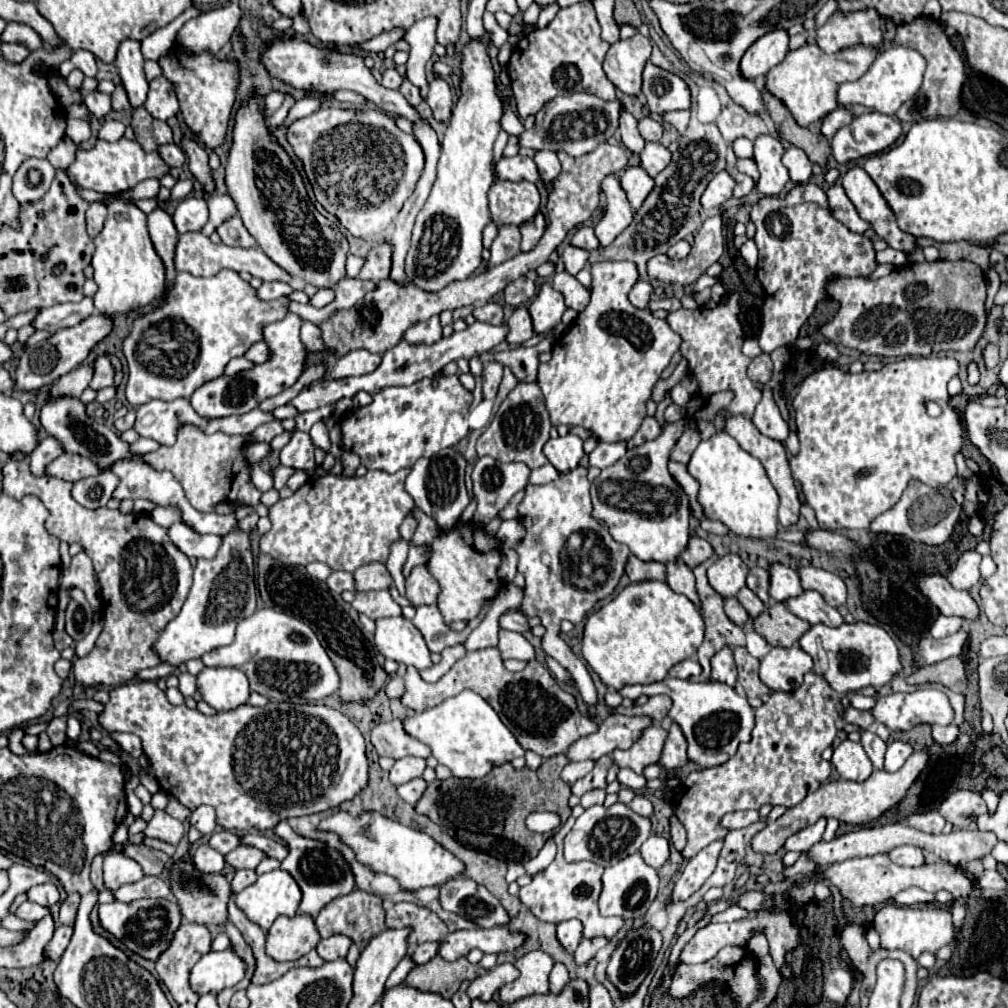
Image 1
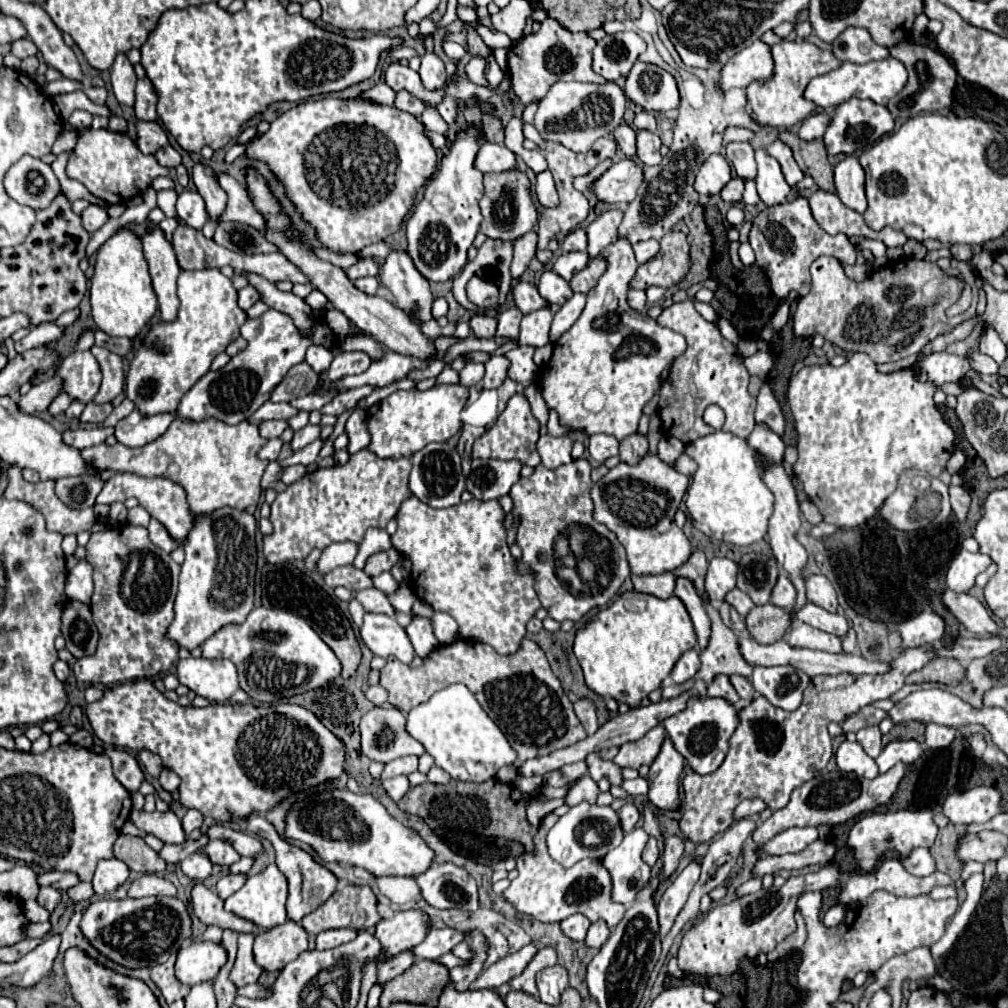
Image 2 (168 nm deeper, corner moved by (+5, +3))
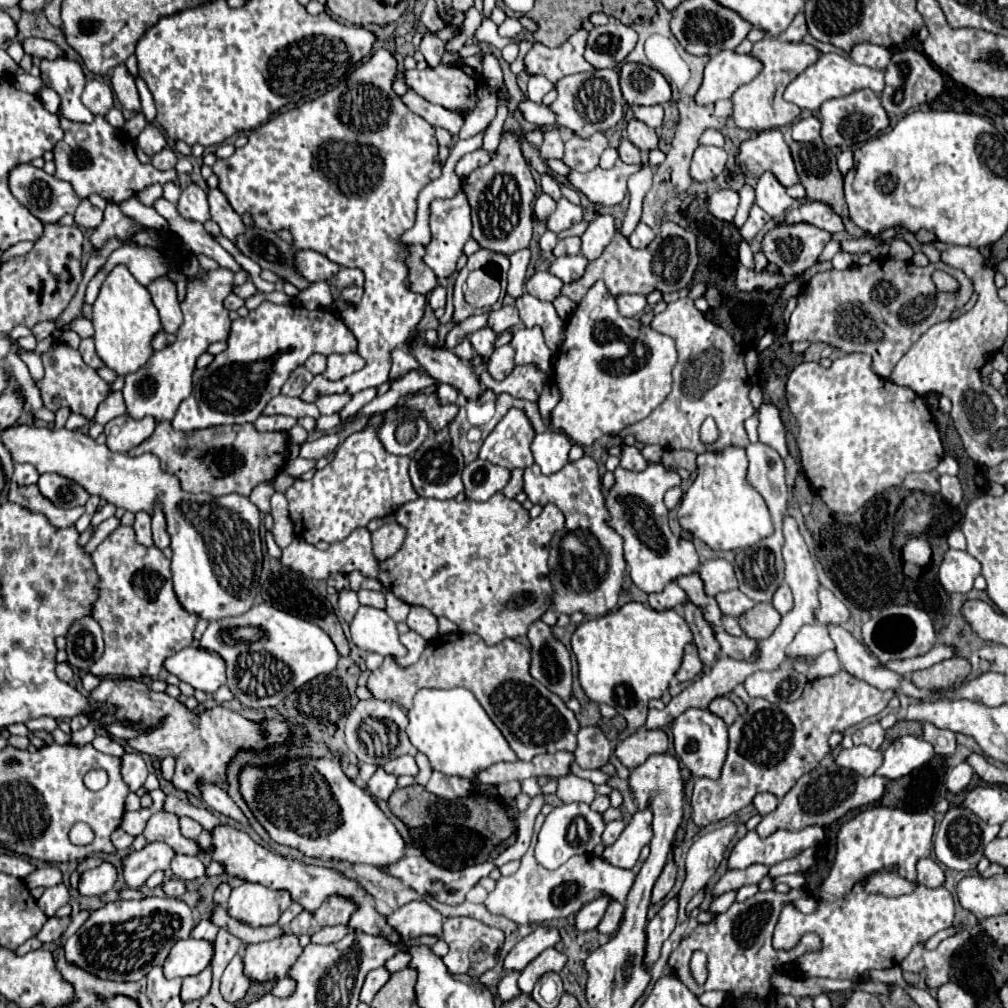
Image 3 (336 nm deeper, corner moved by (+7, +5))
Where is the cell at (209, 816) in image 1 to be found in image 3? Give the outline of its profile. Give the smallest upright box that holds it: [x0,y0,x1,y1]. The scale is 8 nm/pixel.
[180,818,202,840]

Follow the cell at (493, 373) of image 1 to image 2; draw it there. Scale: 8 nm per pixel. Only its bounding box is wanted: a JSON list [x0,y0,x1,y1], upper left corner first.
[482,354,510,388]

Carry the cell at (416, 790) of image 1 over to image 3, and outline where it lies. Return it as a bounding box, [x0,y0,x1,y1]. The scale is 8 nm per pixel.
[368,768,396,800]

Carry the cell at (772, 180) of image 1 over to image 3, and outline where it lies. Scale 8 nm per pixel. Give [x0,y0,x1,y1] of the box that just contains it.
[756,174,792,220]

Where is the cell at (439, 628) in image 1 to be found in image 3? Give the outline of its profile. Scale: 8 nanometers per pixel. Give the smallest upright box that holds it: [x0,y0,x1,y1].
[394,630,426,668]

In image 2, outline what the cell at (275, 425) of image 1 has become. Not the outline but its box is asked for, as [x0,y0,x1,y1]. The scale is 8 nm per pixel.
[260,420,288,438]

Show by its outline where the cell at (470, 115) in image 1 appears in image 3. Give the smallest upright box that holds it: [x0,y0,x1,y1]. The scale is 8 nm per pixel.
[424,192,472,278]

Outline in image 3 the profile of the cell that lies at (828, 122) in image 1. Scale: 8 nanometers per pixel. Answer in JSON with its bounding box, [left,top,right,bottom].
[792,118,820,142]

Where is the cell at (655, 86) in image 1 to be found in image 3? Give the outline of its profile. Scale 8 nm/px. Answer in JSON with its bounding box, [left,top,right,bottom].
[620,64,672,106]

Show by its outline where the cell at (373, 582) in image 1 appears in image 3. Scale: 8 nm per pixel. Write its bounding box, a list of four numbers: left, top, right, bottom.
[372,522,406,560]

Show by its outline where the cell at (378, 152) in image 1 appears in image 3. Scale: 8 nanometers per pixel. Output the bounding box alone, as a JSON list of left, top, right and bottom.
[212,48,442,402]

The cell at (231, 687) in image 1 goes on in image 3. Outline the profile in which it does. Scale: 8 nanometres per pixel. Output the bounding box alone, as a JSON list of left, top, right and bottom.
[164,646,226,694]

